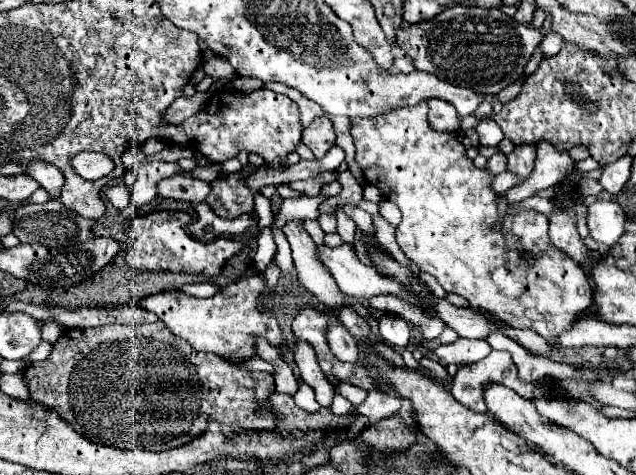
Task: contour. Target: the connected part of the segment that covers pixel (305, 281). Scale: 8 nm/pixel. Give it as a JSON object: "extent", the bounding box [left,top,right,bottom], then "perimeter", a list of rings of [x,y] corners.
{"extent":[283,220,343,312],"perimeter":[[[289,220],[283,226],[283,232],[293,248],[293,262],[297,268],[299,282],[327,306],[327,312],[341,308],[343,294],[333,282],[333,276],[317,262],[315,242],[303,228],[301,220]]]}

